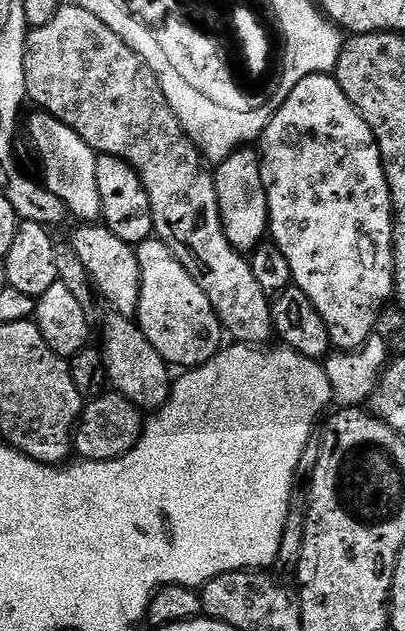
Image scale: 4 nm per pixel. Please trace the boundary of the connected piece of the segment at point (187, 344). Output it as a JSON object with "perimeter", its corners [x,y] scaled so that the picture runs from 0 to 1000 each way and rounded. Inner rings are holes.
{"perimeter":[[[390,377],[360,379],[338,387],[336,396],[346,423],[338,523],[351,525],[375,553],[385,553],[422,583],[467,585],[516,575],[553,544],[548,510],[523,490],[523,477],[504,471],[504,458],[474,445],[464,426],[435,414],[430,403]]]}

